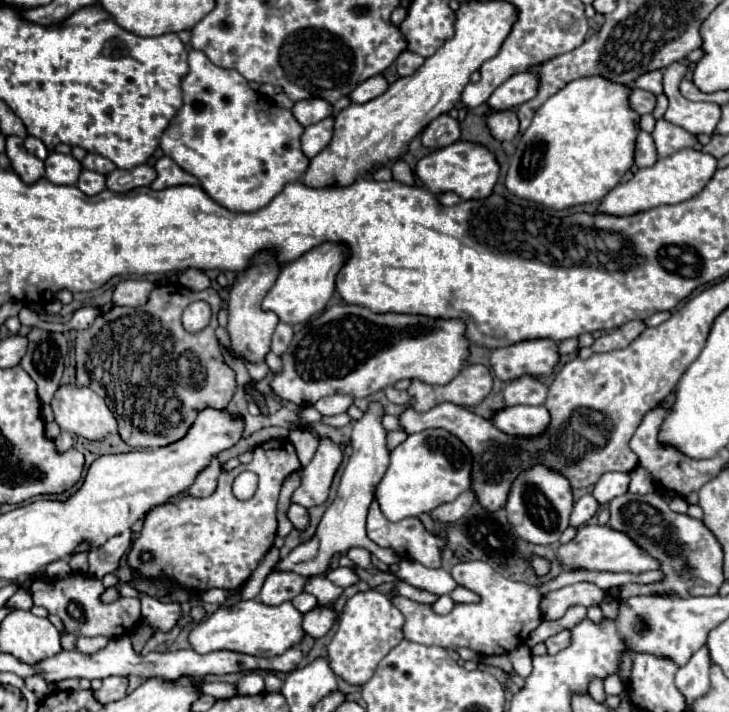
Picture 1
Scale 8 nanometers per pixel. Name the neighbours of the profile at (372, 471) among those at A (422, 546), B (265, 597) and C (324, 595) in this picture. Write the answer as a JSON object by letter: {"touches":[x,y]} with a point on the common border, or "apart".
{"A":{"touches":[371,539]},"B":{"touches":[292,571]},"C":{"touches":[315,575]}}

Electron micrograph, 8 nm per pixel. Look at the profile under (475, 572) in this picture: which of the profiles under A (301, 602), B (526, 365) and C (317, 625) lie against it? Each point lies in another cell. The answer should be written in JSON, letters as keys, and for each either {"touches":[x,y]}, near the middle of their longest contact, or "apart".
{"A":"apart","B":"apart","C":"apart"}

